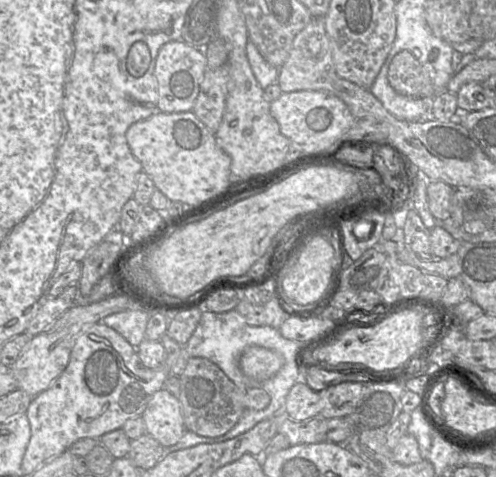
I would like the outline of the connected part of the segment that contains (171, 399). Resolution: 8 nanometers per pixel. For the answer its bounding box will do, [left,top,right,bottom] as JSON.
[141,389,186,448]

